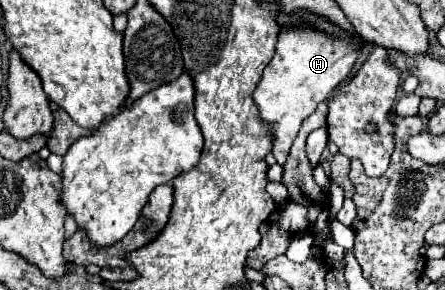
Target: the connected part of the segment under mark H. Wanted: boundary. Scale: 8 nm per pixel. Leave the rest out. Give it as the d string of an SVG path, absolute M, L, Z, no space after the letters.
M307 24L283 28L275 46L275 56L267 64L253 94L255 104L259 104L261 118L277 120L273 142L273 156L277 158L277 164L285 164L303 120L317 108L319 102L327 102L331 92L347 80L357 58L361 56L361 46L363 44L357 40L347 40L341 36L337 38Z

